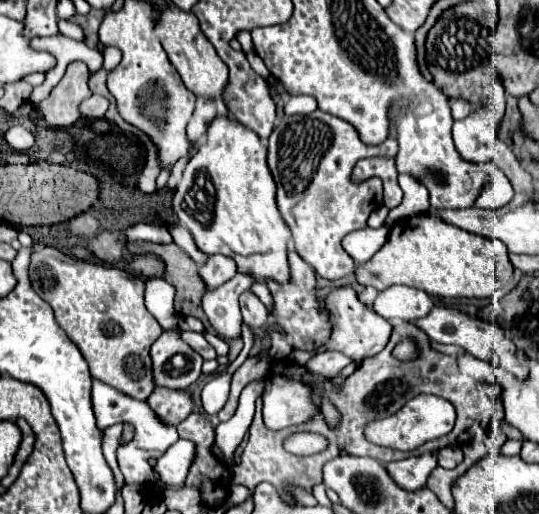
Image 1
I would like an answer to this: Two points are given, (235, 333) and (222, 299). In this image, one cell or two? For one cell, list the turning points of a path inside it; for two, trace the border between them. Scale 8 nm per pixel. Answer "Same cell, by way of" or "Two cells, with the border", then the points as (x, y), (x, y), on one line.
Same cell, by way of (231, 322)

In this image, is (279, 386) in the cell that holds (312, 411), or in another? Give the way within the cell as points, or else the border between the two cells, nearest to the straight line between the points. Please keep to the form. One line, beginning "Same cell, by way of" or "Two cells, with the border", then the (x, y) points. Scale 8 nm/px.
Same cell, by way of (294, 401)

